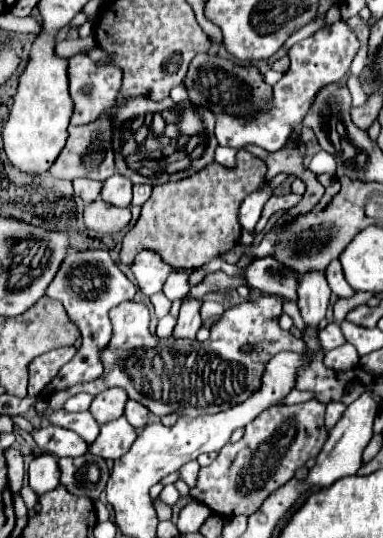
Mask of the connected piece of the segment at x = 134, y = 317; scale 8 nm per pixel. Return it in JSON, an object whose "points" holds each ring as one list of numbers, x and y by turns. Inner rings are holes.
{"points":[[269,295,259,297,253,303,239,303,233,309,227,309,223,317,211,327,211,337,205,343,153,337,149,333,147,305,135,301,121,303,109,313,113,323,113,337,103,357,105,373,97,381,75,385,63,393,49,397,49,407,45,413,63,409,65,403,55,403,55,397,65,401,67,397,81,391,99,395,109,387,123,387,129,399,143,403,157,417,169,413,197,417,229,409,245,401,245,397,257,389,261,383,261,373,273,355,279,351,305,351,305,343,301,339,279,327,277,319,281,315,281,303,281,299],[245,343,253,343,255,349,251,355,239,351,239,347]]}

